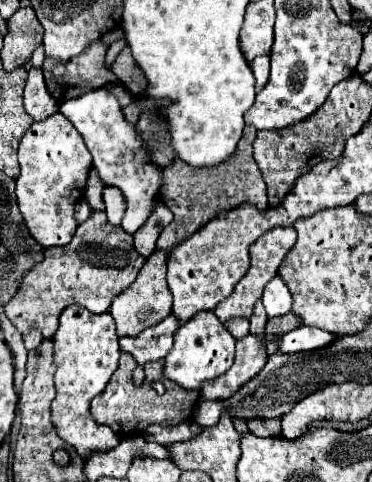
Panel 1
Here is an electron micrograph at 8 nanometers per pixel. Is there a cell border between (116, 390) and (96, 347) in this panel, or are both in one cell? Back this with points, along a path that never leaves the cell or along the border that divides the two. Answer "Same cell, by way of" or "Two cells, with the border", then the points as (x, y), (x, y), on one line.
Two cells, with the border (121, 439), (109, 426), (98, 424), (92, 418), (90, 404), (112, 379), (112, 374), (118, 369), (119, 359), (123, 351)

